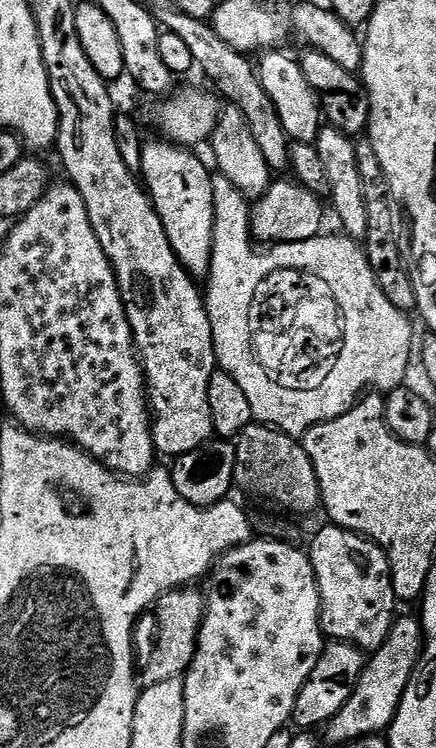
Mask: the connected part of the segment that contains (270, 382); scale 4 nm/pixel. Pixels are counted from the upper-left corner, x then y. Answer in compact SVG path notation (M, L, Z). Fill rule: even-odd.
M247 215L240 216L230 221L228 228L221 227L214 234L206 287L206 307L214 338L216 363L230 374L230 378L234 378L234 382L238 382L238 386L242 386L242 390L246 390L253 421L269 424L287 436L300 438L316 424L330 422L346 414L369 390L387 394L405 383L408 363L412 356L414 360L409 313L400 312L398 306L382 294L382 286L378 286L374 270L370 270L363 247L346 235L321 234L306 242L258 246L252 238L251 219ZM268 272L272 272L272 328L268 324L246 322L246 310L254 288ZM339 313L344 319L344 329L338 330L332 340L328 334L334 334L332 320ZM272 334L280 336L276 342L290 342L290 348L272 348Z

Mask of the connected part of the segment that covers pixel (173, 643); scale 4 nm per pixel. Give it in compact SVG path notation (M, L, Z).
M181 586L165 592L154 605L156 624L160 627L160 641L156 644L156 653L148 660L144 672L142 668L142 684L144 688L154 686L158 682L166 682L166 678L183 677L191 668L196 657L196 647L200 641L200 628L204 625L206 615L206 596L196 586Z

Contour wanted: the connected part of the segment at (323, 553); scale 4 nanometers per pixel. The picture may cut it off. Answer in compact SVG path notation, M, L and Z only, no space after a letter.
M329 523L327 527L318 529L312 545L307 545L306 548L308 557L312 559L320 590L320 624L324 628L324 635L334 640L356 644L365 650L378 649L384 645L398 619L398 601L394 594L392 567L388 556L367 536L359 536L358 533L333 523Z

